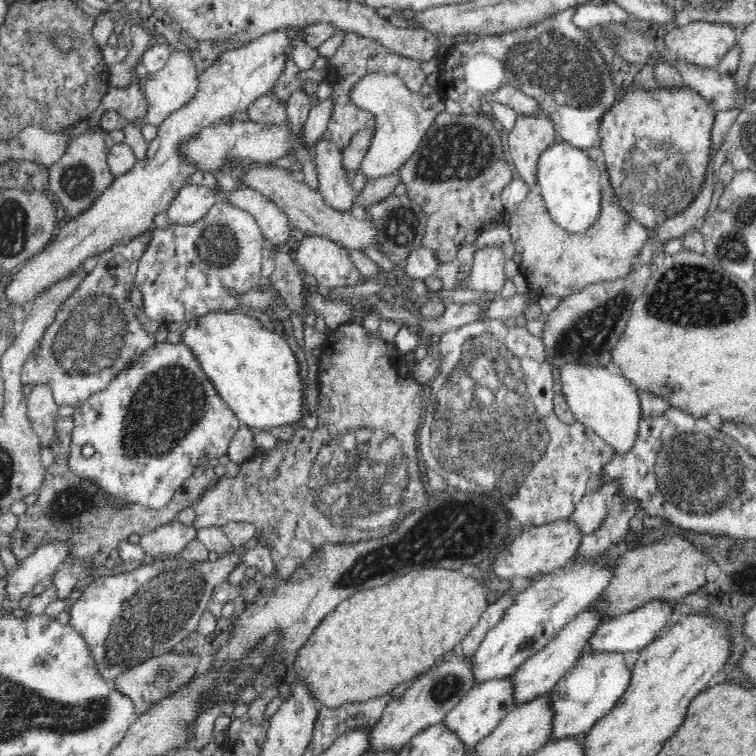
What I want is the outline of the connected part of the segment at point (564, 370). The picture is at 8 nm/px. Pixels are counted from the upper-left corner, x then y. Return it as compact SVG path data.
M565 362L560 365L560 384L569 409L575 414L576 423L596 430L616 454L626 454L632 450L636 440L637 422L640 420L641 404L638 389L613 365L592 366Z

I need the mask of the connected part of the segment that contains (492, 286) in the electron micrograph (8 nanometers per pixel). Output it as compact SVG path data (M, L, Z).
M502 244L484 246L474 254L472 270L468 276L468 286L481 292L500 293L505 282L504 256Z

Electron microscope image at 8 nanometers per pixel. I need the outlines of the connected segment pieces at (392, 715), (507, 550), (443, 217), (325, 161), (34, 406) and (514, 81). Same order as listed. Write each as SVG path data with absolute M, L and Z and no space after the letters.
M460 652L447 653L434 664L434 668L430 668L413 681L412 686L406 689L401 697L388 703L377 724L369 732L368 753L380 753L382 750L399 752L419 732L442 724L445 714L448 714L470 688L474 687L475 680L471 672L472 657Z
M558 519L554 522L532 527L528 532L515 533L506 546L492 558L492 572L503 583L513 578L540 577L564 567L576 556L582 534L580 529L569 519Z
M443 111L441 114L436 116L435 122L428 128L426 136L424 136L418 150L401 166L397 171L399 174L399 180L404 186L406 186L407 197L411 198L420 208L422 212L426 215L426 228L425 233L421 242L421 246L432 251L432 254L436 255L437 262L444 264L446 262L452 262L457 258L457 255L461 252L463 246L472 246L482 232L499 224L505 224L504 214L506 212L506 207L501 200L502 190L512 182L514 174L512 174L512 168L508 166L508 160L504 158L504 146L502 146L502 140L500 140L500 131L498 123L494 121L490 124L489 116L487 114L474 114L474 115L460 115L454 116Z
M320 138L312 147L319 191L324 202L339 211L350 211L353 206L352 185L342 166L342 153L332 141Z
M45 384L33 386L26 397L27 419L39 436L42 447L53 442L56 418L60 404L56 403L51 387Z
M577 8L558 12L545 22L510 34L514 38L514 44L510 46L504 64L515 74L509 78L508 84L518 87L532 99L536 99L538 105L552 118L555 131L563 140L572 146L589 149L599 144L600 119L612 108L612 104L616 101L616 92L602 54L593 46L589 35L584 34L583 30L573 24L572 17Z

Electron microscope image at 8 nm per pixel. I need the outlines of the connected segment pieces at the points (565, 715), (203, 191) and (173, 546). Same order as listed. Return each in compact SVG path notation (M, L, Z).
M594 652L582 654L574 666L556 683L551 690L551 740L581 736L590 731L600 718L608 714L628 686L631 670L626 667L623 653Z
M186 183L170 201L167 216L182 225L192 225L203 217L217 199L211 188Z
M175 517L171 522L140 536L139 544L149 559L160 559L180 554L196 538L196 534L196 527L186 526Z

